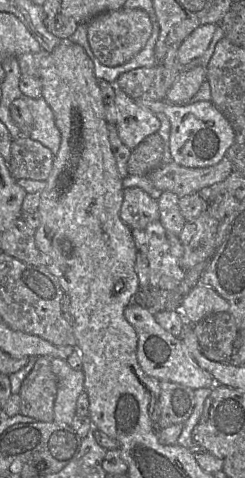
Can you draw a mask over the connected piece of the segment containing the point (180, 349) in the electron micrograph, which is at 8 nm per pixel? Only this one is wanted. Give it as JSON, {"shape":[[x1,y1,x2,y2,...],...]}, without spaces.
{"shape":[[130,303,124,310,124,316,137,333,137,360,146,375,159,381,180,383,193,390,213,388,216,382,211,374,199,367,181,338,162,328,149,310,136,303]]}

